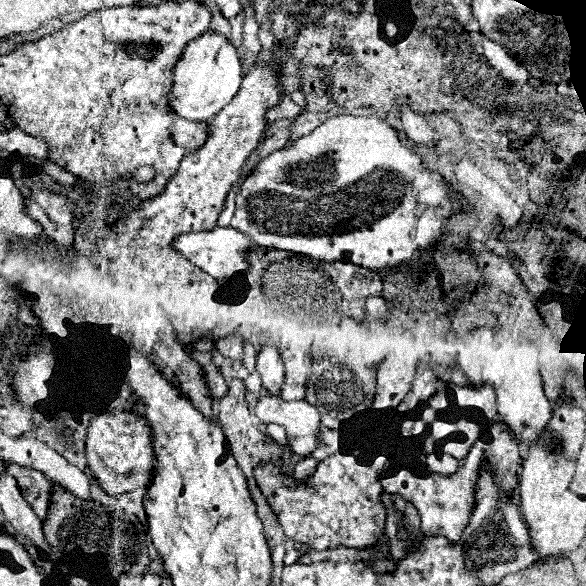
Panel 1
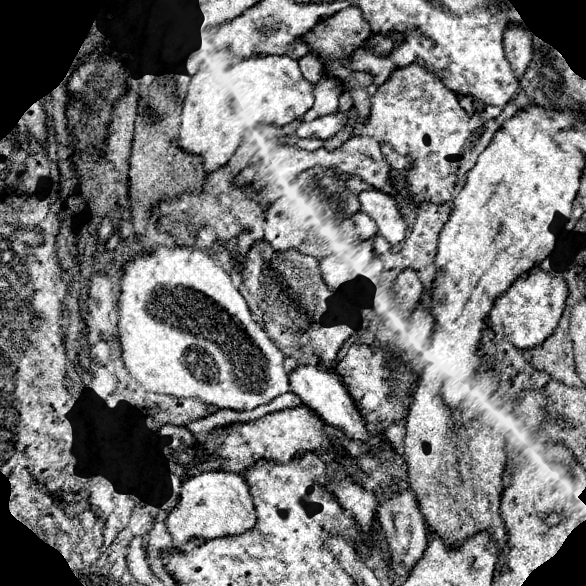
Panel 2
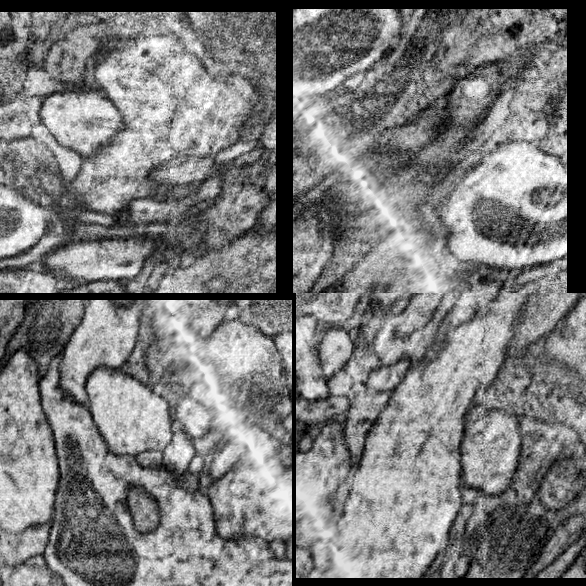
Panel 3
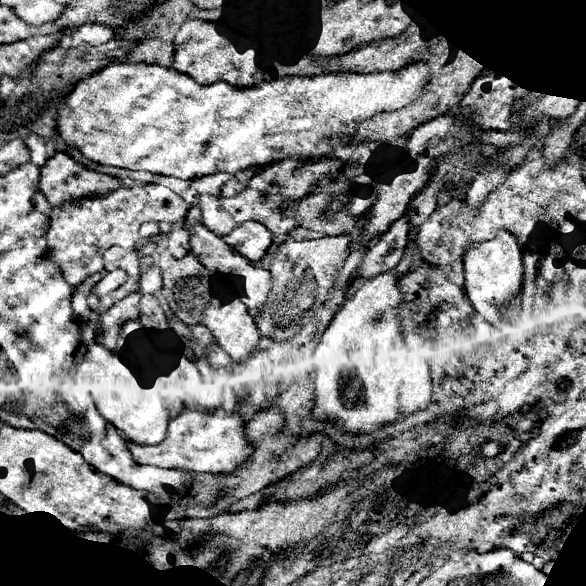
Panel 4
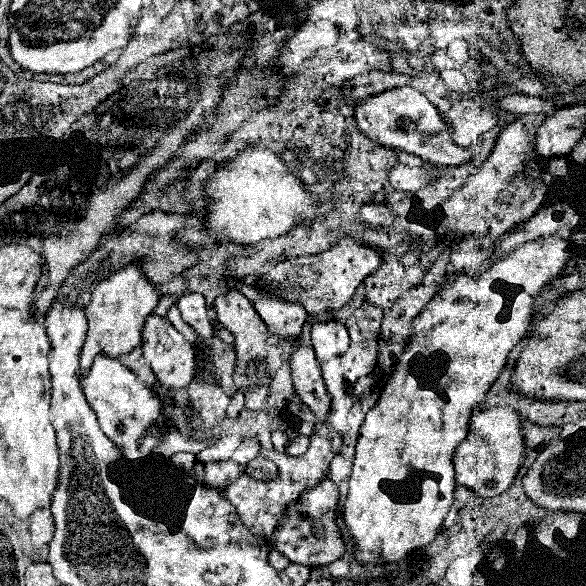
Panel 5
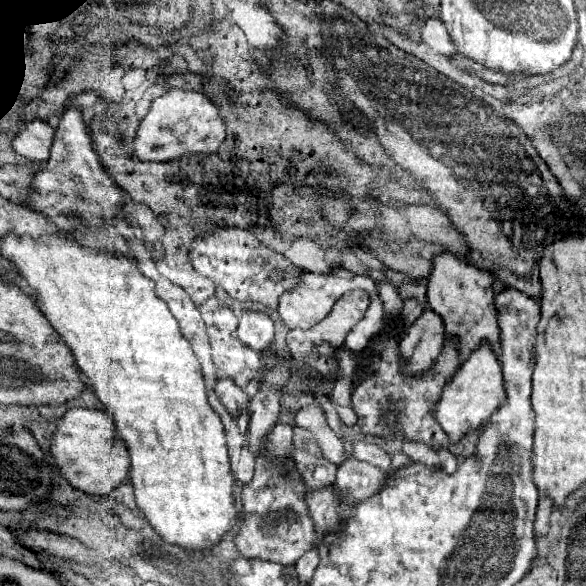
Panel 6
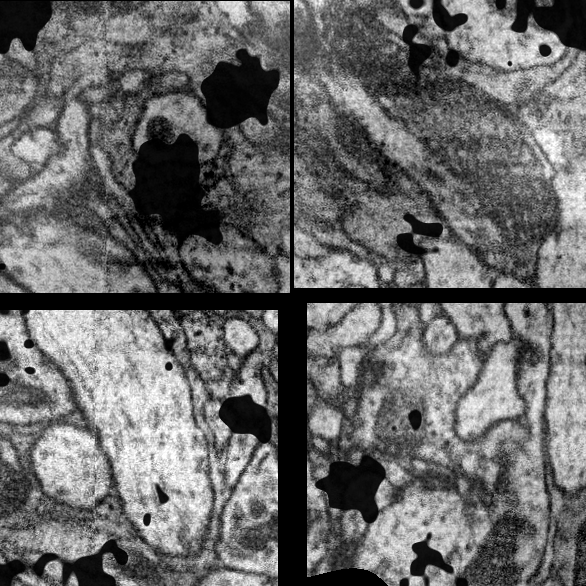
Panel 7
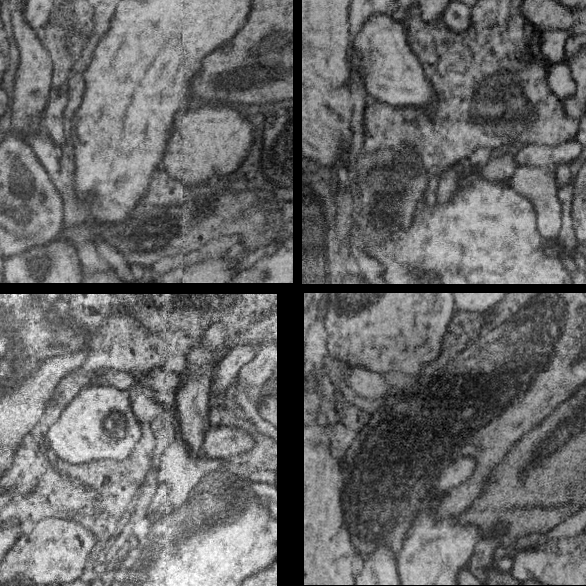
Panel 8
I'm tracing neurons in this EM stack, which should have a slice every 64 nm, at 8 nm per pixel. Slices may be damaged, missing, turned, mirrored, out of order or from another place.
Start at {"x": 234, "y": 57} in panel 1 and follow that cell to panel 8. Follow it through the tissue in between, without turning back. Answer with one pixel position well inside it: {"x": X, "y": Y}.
{"x": 98, "y": 424}

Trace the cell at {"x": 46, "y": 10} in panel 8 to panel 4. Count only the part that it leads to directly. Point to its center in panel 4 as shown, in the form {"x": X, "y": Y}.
{"x": 251, "y": 241}

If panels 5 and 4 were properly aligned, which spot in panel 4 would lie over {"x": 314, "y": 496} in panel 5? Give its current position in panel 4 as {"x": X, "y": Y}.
{"x": 107, "y": 194}

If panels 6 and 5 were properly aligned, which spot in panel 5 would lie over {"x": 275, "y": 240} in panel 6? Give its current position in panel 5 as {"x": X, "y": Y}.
{"x": 310, "y": 240}

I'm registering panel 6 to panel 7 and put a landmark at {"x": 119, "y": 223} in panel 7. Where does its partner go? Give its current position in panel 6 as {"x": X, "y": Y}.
{"x": 123, "y": 223}

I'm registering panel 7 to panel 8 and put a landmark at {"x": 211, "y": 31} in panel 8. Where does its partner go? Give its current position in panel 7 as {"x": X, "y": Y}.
{"x": 66, "y": 351}

